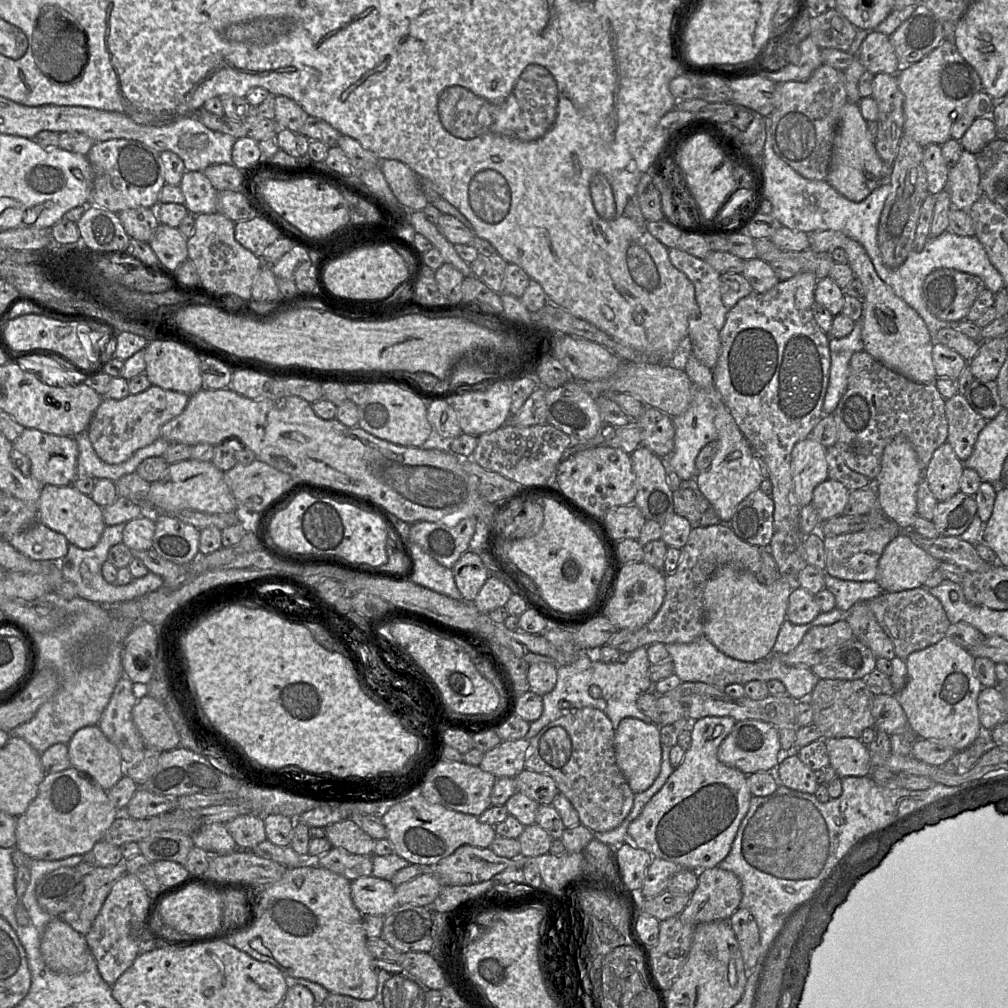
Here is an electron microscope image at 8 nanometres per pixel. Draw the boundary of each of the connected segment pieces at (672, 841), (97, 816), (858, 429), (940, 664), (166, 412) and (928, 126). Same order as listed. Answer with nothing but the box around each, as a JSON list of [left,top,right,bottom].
[[627,716,752,872],[16,768,120,860],[832,351,948,480],[896,637,983,751],[87,385,190,464],[896,39,982,148]]

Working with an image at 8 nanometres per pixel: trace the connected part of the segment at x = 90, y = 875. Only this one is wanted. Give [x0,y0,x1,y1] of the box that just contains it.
[59,859,127,936]

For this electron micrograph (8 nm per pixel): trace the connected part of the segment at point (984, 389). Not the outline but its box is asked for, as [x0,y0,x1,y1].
[964,378,1003,421]

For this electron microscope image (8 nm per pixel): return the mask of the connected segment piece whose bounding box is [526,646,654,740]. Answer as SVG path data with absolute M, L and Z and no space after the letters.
M645 646L629 653L626 662L606 663L596 659L592 652L580 651L579 656L572 663L558 666L557 683L552 691L542 696L542 715L536 721L530 722L526 739L536 736L546 725L560 718L569 709L584 707L603 711L611 720L615 731L625 717L634 717L645 723L652 723L637 705L639 696L653 689L654 683L649 677L650 665Z

